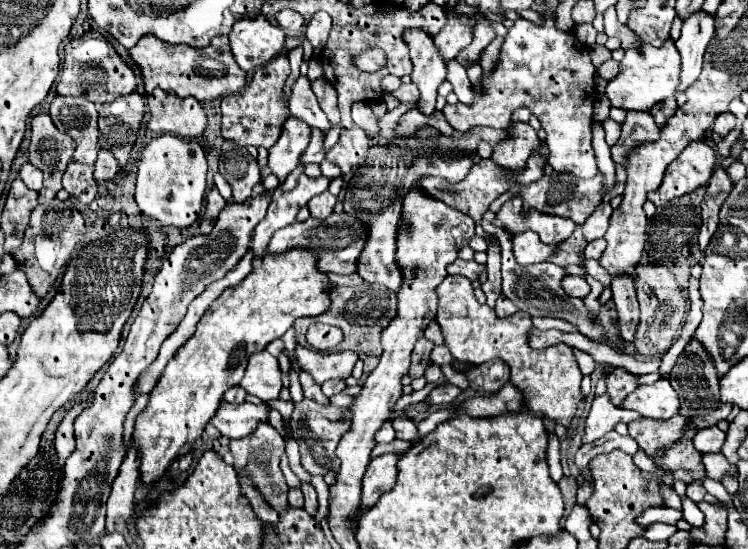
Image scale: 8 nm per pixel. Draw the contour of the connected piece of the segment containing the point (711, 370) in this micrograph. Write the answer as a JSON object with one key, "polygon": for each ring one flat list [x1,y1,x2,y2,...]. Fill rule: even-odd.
{"polygon":[[691,338,689,344,685,346,685,352,679,356,677,364,681,368,675,366,670,373,673,376,671,386,679,394,681,412,689,418,684,431,686,429,698,430,707,428,707,426,715,426,719,420,725,420,731,412,731,406,725,404,723,400,719,400,719,376,717,376,715,366,713,366,713,356,709,356,705,346,697,338]]}

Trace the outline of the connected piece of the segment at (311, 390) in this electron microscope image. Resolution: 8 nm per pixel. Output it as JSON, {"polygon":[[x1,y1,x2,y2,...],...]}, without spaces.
{"polygon":[[301,372,301,374,299,374,299,380,301,380,301,386,303,386,305,398,315,400,315,402,319,402,319,404,323,404,323,406,325,406,327,398,325,398,325,394,321,392,321,386,313,384,313,380,309,380,309,376,305,376,305,372]]}

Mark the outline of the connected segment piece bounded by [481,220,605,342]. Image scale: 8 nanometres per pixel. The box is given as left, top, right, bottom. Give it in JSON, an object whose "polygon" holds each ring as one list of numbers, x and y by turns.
{"polygon":[[481,220,481,226,489,232,495,234,499,238,499,246,501,246,501,264,503,264,503,296,507,300,511,300,519,310,527,312,529,316,551,316,551,318,563,318,567,322,577,324,579,332,583,336,587,336,589,340,601,342,605,340,605,332,597,326,595,320,589,318,583,300,579,298,569,298,565,296,565,292,561,292,559,282,565,276,565,270,557,264,549,264,549,262,541,262,541,264,533,264,533,266,519,266,513,258,513,250,511,250,511,236,509,232,503,232,503,228,493,226,487,220]]}

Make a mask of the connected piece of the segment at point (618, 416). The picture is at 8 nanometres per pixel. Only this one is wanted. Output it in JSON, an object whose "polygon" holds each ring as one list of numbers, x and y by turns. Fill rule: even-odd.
{"polygon":[[608,394,603,396,595,396,591,412,587,416,585,422,585,434,583,434,583,444,593,442,597,438,601,438,603,434,611,432,613,426,617,422,633,422,633,420,641,420,641,414,633,412,633,410,625,410,625,408,617,408,611,404]]}

